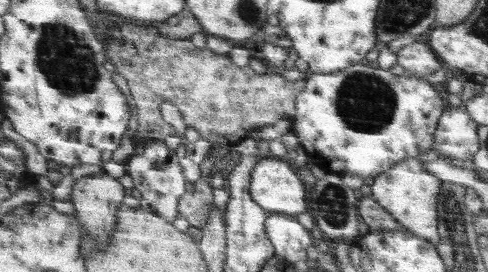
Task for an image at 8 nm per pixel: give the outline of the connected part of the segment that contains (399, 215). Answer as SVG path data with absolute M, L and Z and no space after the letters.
M416 156L404 159L390 167L385 173L379 174L377 178L374 178L371 191L374 200L393 215L407 232L430 240L438 247L440 235L437 223L437 194L441 191L443 184L436 176L423 168L423 162L419 160L419 156Z

